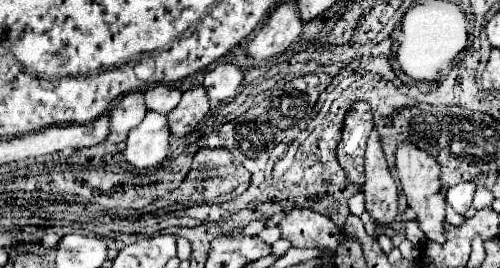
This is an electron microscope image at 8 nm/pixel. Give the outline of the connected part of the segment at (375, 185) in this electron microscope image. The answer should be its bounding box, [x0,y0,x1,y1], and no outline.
[365,130,399,226]

